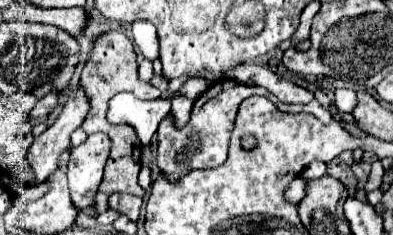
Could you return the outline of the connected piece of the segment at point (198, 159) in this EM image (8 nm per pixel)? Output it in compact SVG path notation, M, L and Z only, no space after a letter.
M225 79L219 83L213 83L195 103L193 103L193 111L191 111L191 121L183 127L183 129L175 129L173 127L173 119L171 115L167 115L163 119L163 123L157 129L157 167L159 171L167 177L167 179L181 179L181 175L187 175L193 169L213 169L221 163L225 163L227 159L227 145L229 145L229 137L233 131L233 123L235 123L235 115L237 109L241 105L243 99L251 97L251 95L265 95L269 97L279 111L291 111L291 113L311 113L315 115L321 123L329 123L331 113L327 109L323 109L315 99L307 105L285 105L281 103L277 97L273 97L273 93L265 91L265 87L257 87L257 85L241 85L233 79Z

